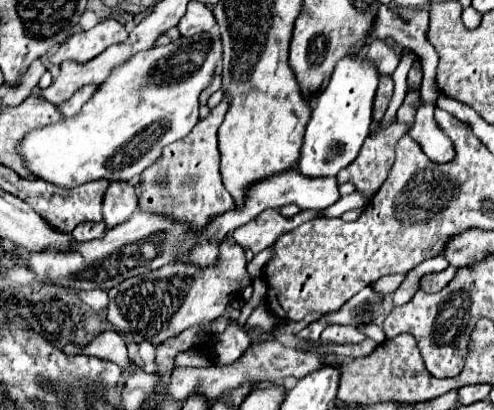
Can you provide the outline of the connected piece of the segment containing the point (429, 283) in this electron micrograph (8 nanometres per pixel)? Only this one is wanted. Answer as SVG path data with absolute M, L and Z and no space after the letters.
M449 265L442 272L426 274L420 279L420 288L426 292L441 290L446 286L446 283L448 284L453 279L456 271L457 267Z

